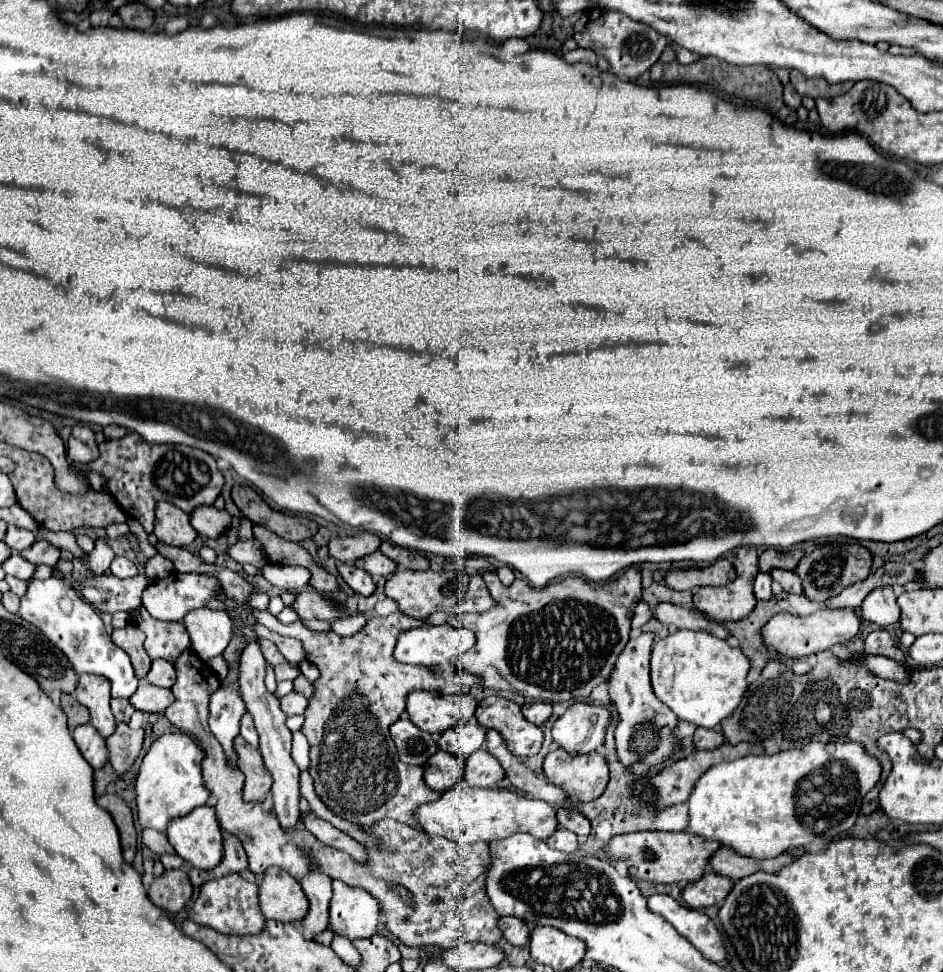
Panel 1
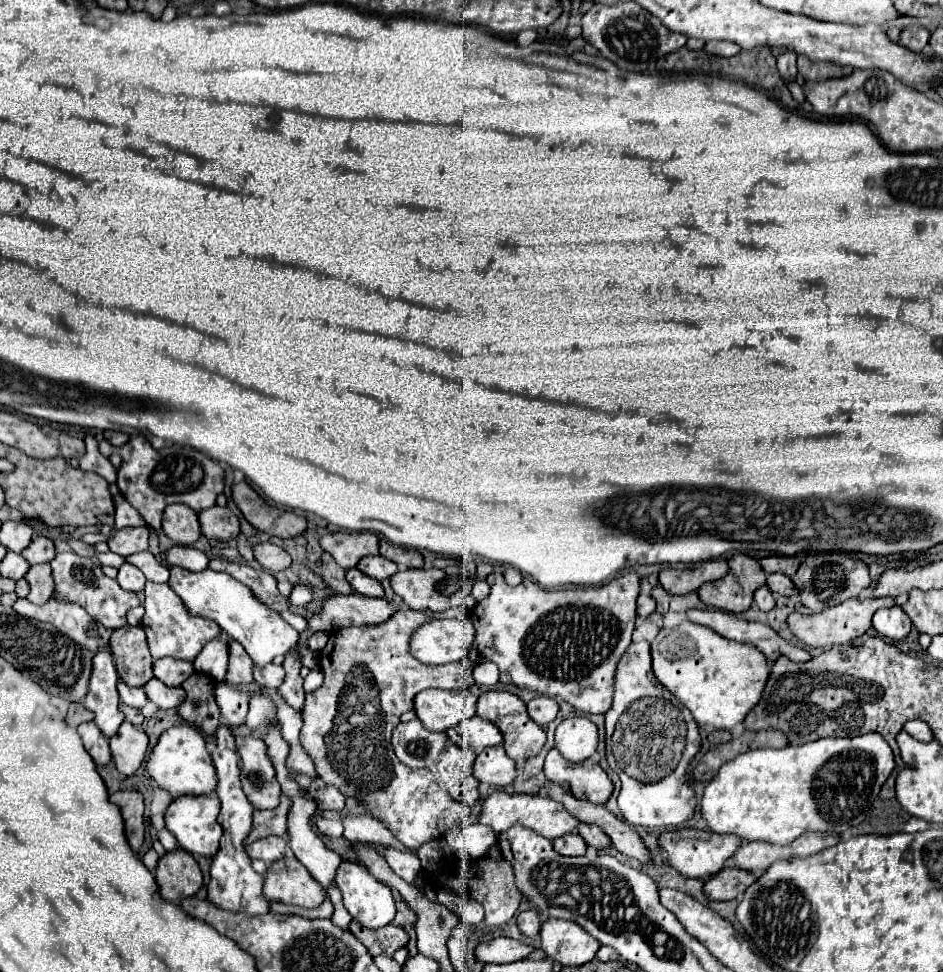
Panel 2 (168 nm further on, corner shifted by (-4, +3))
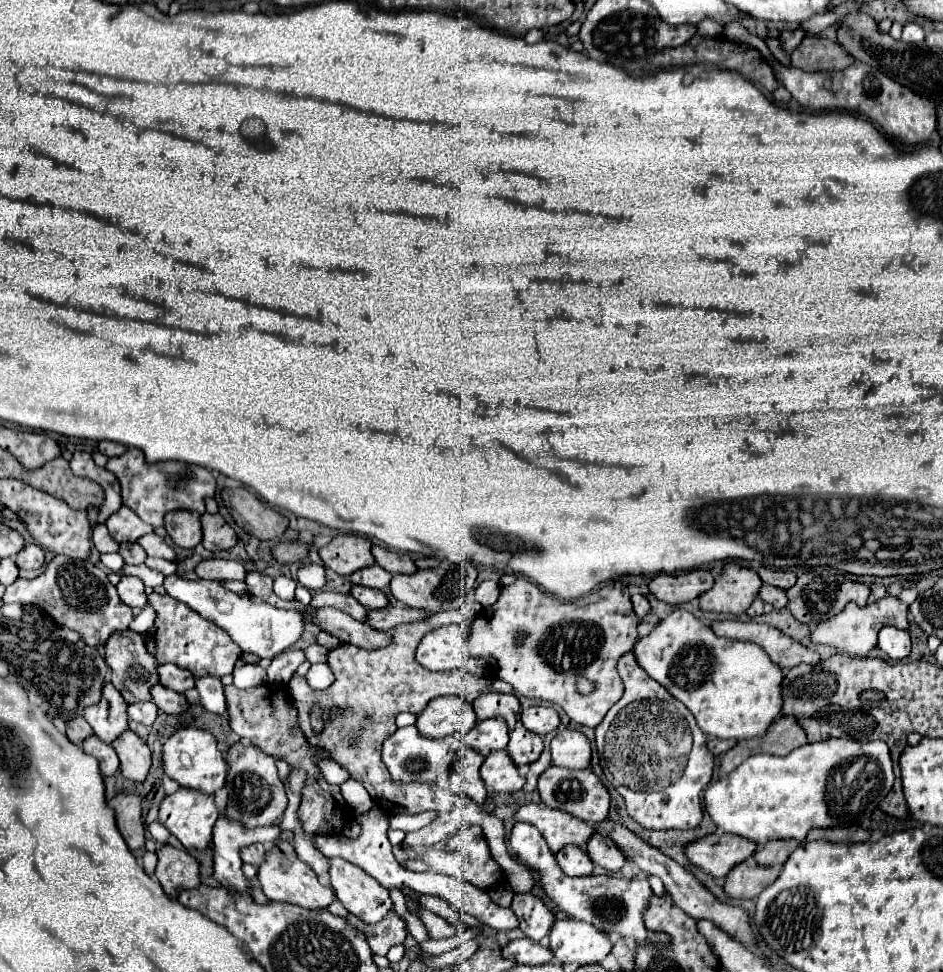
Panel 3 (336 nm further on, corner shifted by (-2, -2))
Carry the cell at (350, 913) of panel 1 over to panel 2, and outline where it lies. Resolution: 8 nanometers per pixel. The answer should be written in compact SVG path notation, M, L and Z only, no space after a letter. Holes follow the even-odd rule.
M345 859L337 869L337 887L343 893L343 905L349 911L349 915L367 929L381 929L383 925L389 925L395 917L395 901L391 895L391 889L383 883L379 883L375 877L369 877L367 869L361 867L357 861Z

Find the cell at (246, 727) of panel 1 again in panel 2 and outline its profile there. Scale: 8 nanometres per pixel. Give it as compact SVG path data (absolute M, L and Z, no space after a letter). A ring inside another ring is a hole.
M219 683L215 689L215 699L217 699L221 717L225 719L225 723L229 723L231 727L245 725L247 711L249 711L249 695L247 693L233 691L227 685Z

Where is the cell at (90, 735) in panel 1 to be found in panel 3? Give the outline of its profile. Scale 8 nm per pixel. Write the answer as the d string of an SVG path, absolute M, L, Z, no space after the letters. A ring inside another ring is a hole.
M89 736L87 742L83 742L81 746L83 746L83 750L85 750L87 754L91 754L91 756L95 756L95 758L99 760L99 768L101 768L101 774L103 774L103 776L113 776L113 774L117 772L117 768L119 768L119 758L117 758L113 746L101 742L101 740L95 738L95 736Z

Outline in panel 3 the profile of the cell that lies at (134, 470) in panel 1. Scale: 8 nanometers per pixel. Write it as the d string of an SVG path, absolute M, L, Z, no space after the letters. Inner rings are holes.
M129 448L123 456L109 458L105 470L117 476L123 492L123 504L153 528L161 528L163 516L171 510L195 510L203 514L205 500L215 496L215 478L207 468L185 462L147 464L143 452L137 448Z

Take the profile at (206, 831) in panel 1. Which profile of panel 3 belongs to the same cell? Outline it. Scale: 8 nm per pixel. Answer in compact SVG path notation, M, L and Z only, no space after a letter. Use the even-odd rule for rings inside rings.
M179 788L175 794L165 796L159 808L159 822L163 822L163 826L167 826L167 830L175 834L187 850L205 850L211 844L211 830L217 818L219 812L213 796L191 788Z

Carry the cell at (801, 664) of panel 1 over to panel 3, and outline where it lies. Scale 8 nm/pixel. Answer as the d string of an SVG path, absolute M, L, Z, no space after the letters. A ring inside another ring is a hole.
M725 620L725 622L715 622L713 624L715 634L725 636L725 638L735 638L735 640L749 640L757 642L769 658L781 666L783 670L789 670L799 664L813 664L819 662L819 654L797 640L785 636L777 628L769 624L759 624L759 622L741 622L741 620Z

